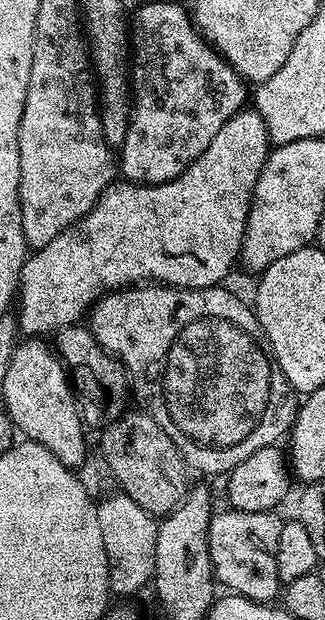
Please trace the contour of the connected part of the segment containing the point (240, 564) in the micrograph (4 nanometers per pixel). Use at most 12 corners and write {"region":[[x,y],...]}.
{"region":[[228,507],[209,522],[215,579],[228,593],[280,595],[278,511]]}

